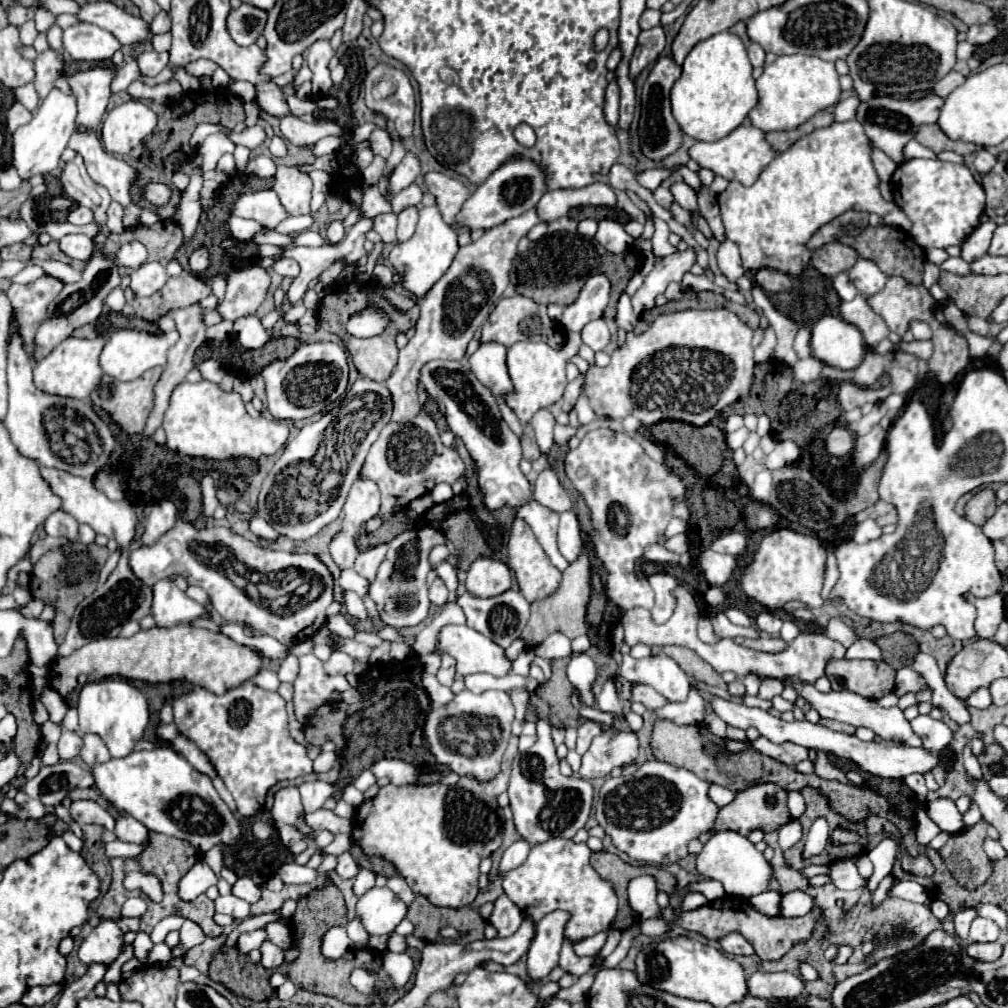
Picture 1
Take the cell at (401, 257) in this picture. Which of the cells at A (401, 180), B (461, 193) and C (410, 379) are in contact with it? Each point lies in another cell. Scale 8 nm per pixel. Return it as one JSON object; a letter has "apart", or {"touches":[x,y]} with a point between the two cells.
{"A":"apart","B":{"touches":[442,216]},"C":{"touches":[441,276]}}

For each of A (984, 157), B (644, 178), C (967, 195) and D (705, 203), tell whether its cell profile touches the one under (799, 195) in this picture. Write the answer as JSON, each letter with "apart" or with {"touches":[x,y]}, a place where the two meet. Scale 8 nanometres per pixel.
{"A":"apart","B":"apart","C":{"touches":[903,213]},"D":{"touches":[720,215]}}

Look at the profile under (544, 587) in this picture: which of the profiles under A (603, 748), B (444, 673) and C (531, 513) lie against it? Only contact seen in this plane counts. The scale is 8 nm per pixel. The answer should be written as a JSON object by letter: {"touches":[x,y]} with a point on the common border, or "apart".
{"A":"apart","B":"apart","C":{"touches":[538,543]}}

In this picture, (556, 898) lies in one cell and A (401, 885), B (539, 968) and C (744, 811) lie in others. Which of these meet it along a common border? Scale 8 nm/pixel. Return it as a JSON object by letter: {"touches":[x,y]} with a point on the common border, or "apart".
{"A":"apart","B":{"touches":[554,911]},"C":"apart"}

